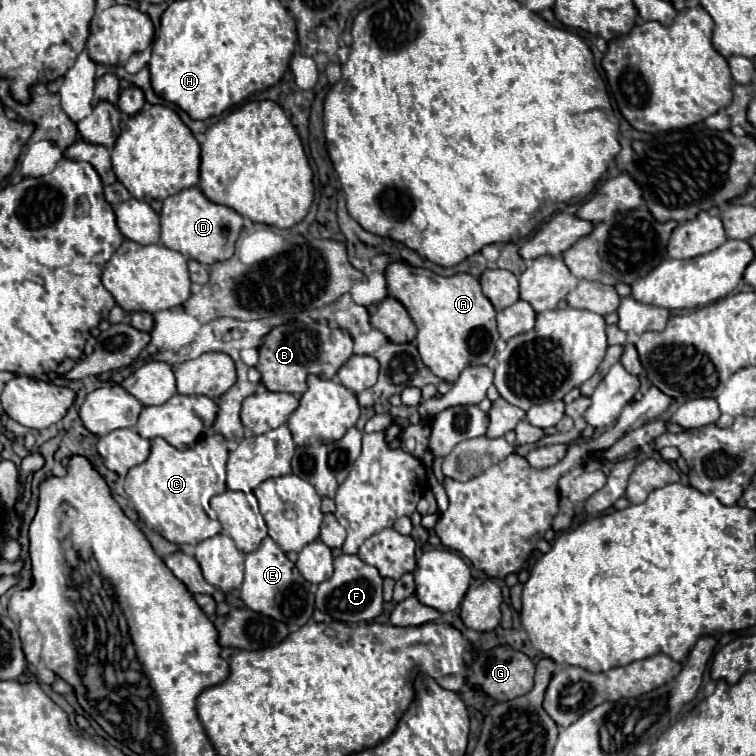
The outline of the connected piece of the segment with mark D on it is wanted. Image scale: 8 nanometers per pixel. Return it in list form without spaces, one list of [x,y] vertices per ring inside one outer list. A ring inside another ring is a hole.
[[[198,187],[184,189],[168,197],[164,201],[160,221],[162,221],[162,245],[202,265],[212,265],[230,259],[234,255],[236,239],[242,231],[242,217],[230,207],[208,201]]]

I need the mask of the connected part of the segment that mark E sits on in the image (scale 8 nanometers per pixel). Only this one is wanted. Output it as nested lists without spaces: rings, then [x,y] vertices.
[[[266,537],[254,553],[246,555],[246,575],[244,575],[240,599],[252,611],[286,623],[290,631],[298,631],[304,623],[312,619],[314,585],[308,583],[300,575],[298,567],[292,561],[288,561],[286,553],[270,537]]]

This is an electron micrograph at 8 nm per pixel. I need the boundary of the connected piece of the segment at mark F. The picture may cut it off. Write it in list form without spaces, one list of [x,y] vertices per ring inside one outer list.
[[[340,555],[334,559],[334,575],[318,585],[316,607],[334,621],[366,623],[382,613],[382,575],[376,567],[364,563],[358,555]]]

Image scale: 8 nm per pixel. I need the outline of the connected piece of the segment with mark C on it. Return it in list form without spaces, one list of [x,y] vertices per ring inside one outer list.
[[[206,435],[202,437],[194,447],[178,451],[176,447],[172,447],[170,443],[166,443],[164,439],[152,439],[152,449],[150,449],[150,457],[132,467],[132,471],[128,471],[126,481],[124,481],[124,489],[126,495],[130,497],[130,501],[134,503],[136,513],[140,515],[140,519],[154,529],[156,533],[160,533],[162,537],[166,537],[170,543],[176,545],[198,545],[204,539],[210,539],[214,535],[220,533],[220,523],[212,521],[206,511],[200,505],[200,497],[206,489],[214,489],[214,493],[224,491],[226,487],[226,461],[228,461],[228,447],[226,447],[226,439],[222,435]]]

